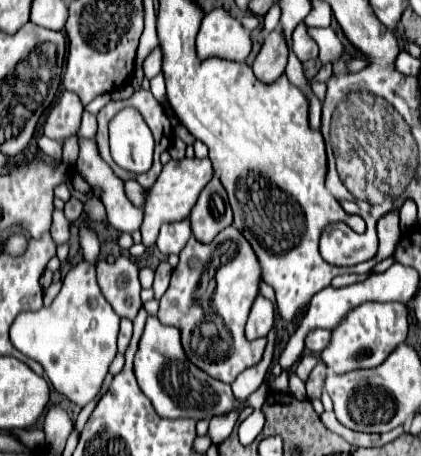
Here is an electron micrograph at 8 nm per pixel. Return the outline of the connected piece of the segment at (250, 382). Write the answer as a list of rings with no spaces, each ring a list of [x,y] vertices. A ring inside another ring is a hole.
[[[276,329],[268,335],[268,349],[266,349],[266,355],[264,355],[262,363],[260,363],[258,367],[252,367],[252,369],[242,371],[242,373],[236,377],[236,381],[232,383],[232,391],[234,391],[234,395],[238,397],[238,401],[244,401],[250,393],[254,393],[254,391],[264,383],[266,371],[268,371],[270,361],[272,361],[274,347],[276,347]]]

